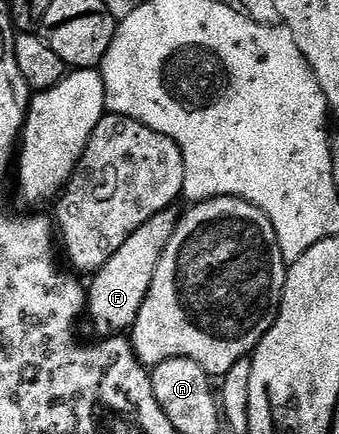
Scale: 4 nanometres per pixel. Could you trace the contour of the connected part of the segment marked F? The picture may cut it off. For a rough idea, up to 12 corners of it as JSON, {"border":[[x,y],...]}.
{"border":[[171,208],[142,224],[93,275],[95,335],[129,331],[178,227]]}

